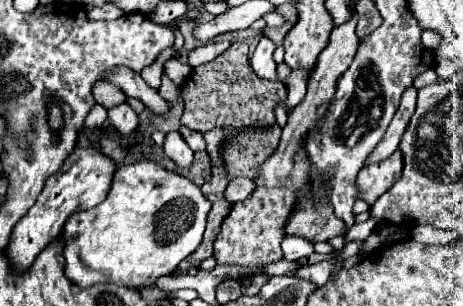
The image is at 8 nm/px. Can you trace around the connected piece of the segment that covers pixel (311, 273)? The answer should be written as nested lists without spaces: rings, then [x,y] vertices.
[[[323,261],[323,263],[317,263],[317,265],[309,265],[309,267],[303,267],[291,275],[299,275],[303,279],[309,279],[313,281],[317,287],[325,285],[329,281],[329,275],[331,275],[331,269],[333,269],[333,261]]]

